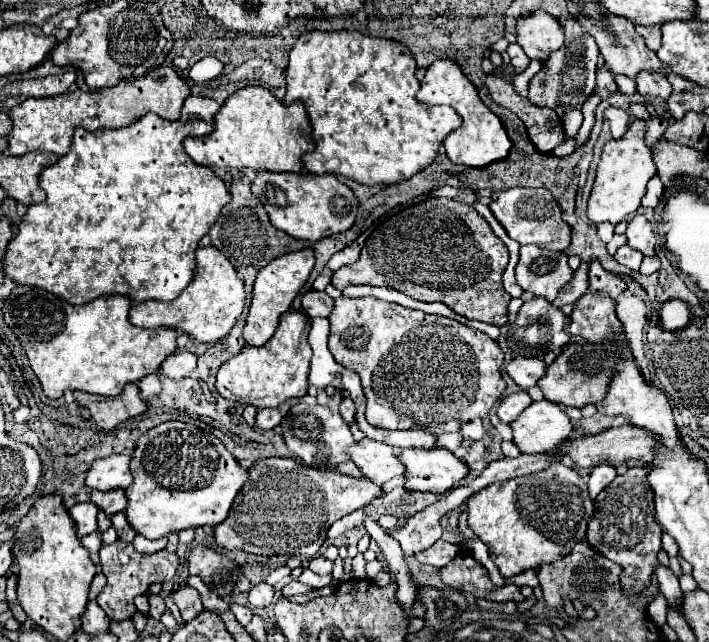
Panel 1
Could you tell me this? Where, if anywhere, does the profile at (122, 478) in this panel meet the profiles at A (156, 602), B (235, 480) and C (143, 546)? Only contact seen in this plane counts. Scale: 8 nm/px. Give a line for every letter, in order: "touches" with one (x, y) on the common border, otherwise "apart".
A: apart
B: touches (129, 472)
C: apart

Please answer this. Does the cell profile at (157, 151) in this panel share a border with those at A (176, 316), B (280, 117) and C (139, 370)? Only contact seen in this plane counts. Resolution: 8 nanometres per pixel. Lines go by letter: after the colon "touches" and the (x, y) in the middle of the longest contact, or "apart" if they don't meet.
A: touches (181, 291)
B: touches (190, 156)
C: touches (70, 302)

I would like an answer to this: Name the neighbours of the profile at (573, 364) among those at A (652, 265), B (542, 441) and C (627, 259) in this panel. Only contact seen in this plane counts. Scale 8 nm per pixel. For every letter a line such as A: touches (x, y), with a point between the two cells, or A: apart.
A: apart
B: touches (554, 402)
C: apart

